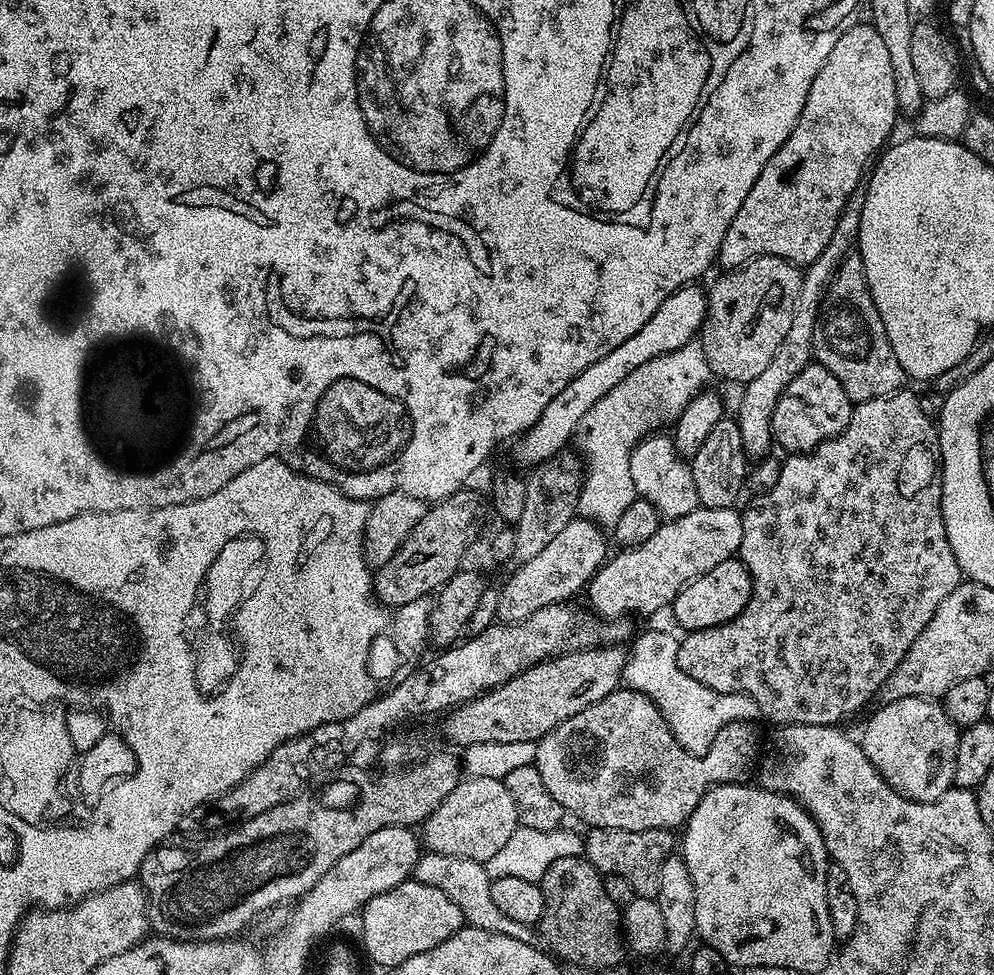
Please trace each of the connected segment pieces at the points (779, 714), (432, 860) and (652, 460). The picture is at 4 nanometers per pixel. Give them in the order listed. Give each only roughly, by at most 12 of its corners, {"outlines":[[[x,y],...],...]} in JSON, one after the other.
{"outlines":[[[859,401],[742,512],[750,602],[678,666],[864,708],[962,582],[940,434]],[[423,853],[412,878],[442,891],[469,927],[538,946],[533,925],[490,895],[481,861]],[[671,435],[630,454],[637,497],[664,520],[701,507],[689,461]]]}

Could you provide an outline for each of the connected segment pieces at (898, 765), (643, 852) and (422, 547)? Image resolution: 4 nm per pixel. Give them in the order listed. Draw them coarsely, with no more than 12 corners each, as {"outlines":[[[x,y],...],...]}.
{"outlines":[[[889,700],[858,740],[907,800],[953,787],[961,729],[943,703]],[[589,827],[583,855],[656,897],[676,840],[666,828]],[[471,487],[437,500],[390,562],[374,596],[395,610],[431,597],[476,536]]]}

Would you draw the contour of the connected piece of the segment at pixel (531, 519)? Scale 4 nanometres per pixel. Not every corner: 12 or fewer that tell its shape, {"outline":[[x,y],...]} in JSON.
{"outline":[[572,450],[525,479],[511,563],[530,562],[577,519],[582,464]]}

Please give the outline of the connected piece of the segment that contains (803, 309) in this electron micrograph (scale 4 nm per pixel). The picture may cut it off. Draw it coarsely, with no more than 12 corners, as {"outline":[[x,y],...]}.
{"outline":[[863,195],[849,198],[826,250],[803,269],[793,324],[734,419],[744,455],[773,451],[784,388],[813,363],[824,292],[857,247]]}

